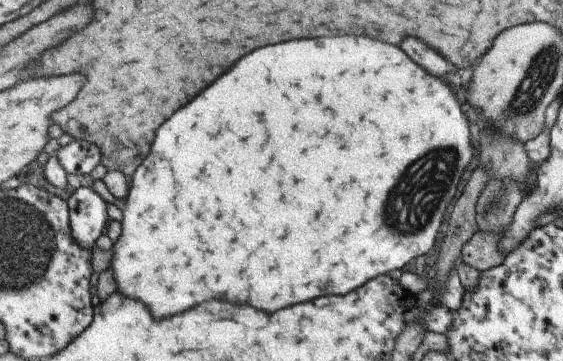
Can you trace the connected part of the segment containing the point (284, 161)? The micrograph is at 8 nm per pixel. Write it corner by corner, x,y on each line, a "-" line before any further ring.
328,36
264,46
240,58
226,74
156,130
147,156
134,172
132,186
123,200
122,234
111,246
110,269
118,294
144,302
154,318
166,318
192,308
192,304
222,298
222,294
228,302
246,302
260,310
276,312
324,294
348,294
374,276
404,268
436,244
448,202
454,200
462,174
474,154
470,122
450,84
426,72
398,46
368,36

